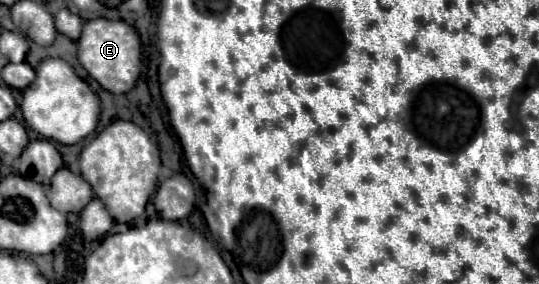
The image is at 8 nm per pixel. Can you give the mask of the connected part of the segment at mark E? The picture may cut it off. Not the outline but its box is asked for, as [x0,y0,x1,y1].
[77,18,141,94]

